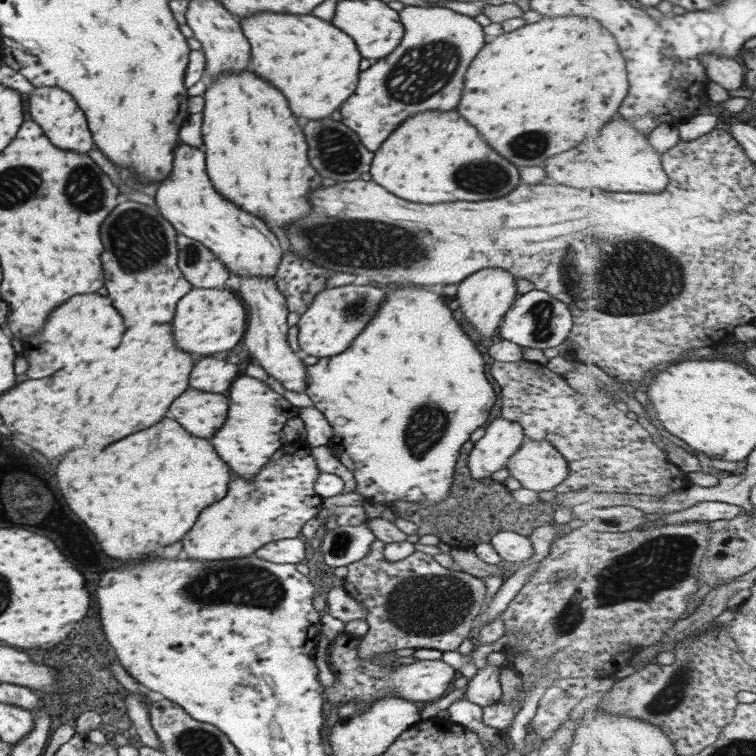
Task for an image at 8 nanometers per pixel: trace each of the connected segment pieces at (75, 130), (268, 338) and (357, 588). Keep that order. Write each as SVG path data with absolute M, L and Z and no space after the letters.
M53 86L33 88L33 93L29 94L27 112L31 116L31 121L39 126L39 129L53 146L57 146L61 150L73 150L79 154L85 154L89 148L93 148L89 130L85 126L83 112L75 106L71 96L65 94L64 90Z
M237 276L237 280L239 280L239 294L243 298L243 302L249 306L249 320L247 320L247 328L242 336L243 346L250 354L249 360L259 365L268 376L275 378L284 390L305 392L305 388L307 388L307 381L305 381L307 378L306 366L302 361L302 355L287 345L288 326L286 317L289 314L285 299L279 294L274 278L269 276Z
M380 540L371 542L367 556L348 564L347 575L341 581L342 590L356 602L361 602L368 611L364 621L367 623L367 630L358 643L358 656L370 659L375 654L389 653L401 648L432 649L441 653L456 651L469 636L473 622L483 610L486 594L483 578L444 568L431 555L421 551L414 550L407 558L387 562L382 555L383 548L384 543Z

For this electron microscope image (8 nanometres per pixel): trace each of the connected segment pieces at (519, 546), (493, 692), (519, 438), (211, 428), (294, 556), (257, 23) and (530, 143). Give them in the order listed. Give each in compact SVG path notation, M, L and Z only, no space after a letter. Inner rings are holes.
M499 532L493 534L489 538L489 544L499 555L499 558L503 561L503 565L525 562L533 554L531 541L520 533Z
M486 663L465 684L466 691L463 697L467 697L473 704L479 705L481 709L497 702L501 697L497 676L499 676L499 668L502 666L503 664L493 666L493 664Z
M494 419L467 454L467 468L473 480L487 478L505 468L509 456L521 446L525 436L518 422Z
M185 390L179 398L173 400L167 412L169 418L179 422L189 434L209 439L213 436L213 432L219 430L219 426L223 426L227 410L225 394Z
M297 537L281 538L264 544L252 556L277 564L297 564L305 556L305 543Z
M249 14L238 22L250 46L247 70L281 90L295 118L323 120L353 92L361 57L353 40L333 24L307 14Z
M563 16L539 20L535 24L527 24L513 32L487 39L463 76L463 92L457 112L481 134L489 148L519 169L541 166L545 158L571 150L583 138L595 138L599 130L611 122L615 114L619 114L627 94L627 62L619 52L615 36L595 18L587 20Z

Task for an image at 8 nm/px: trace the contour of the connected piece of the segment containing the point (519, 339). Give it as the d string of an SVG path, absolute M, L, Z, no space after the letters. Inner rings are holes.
M529 290L517 296L511 308L503 314L499 326L499 336L524 348L533 348L541 352L544 348L553 348L567 340L571 328L571 315L568 303L561 302L541 290Z

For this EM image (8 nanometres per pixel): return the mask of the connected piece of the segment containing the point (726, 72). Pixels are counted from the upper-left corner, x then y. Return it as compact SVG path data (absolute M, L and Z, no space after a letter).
M705 54L701 61L709 70L710 80L726 91L733 92L745 87L746 67L739 60L719 54Z

